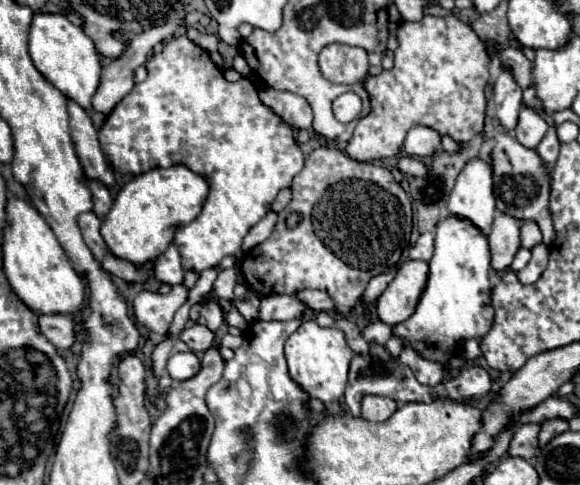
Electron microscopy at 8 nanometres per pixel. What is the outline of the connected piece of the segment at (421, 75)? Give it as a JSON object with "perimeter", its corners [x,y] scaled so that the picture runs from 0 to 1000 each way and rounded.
{"perimeter":[[[731,33],[724,45],[693,45],[686,58],[686,99],[679,107],[679,136],[672,144],[659,144],[655,157],[634,153],[634,111],[628,99],[600,95],[600,91],[566,91],[555,99],[548,115],[552,148],[562,165],[576,173],[617,173],[628,169],[628,181],[638,198],[641,231],[617,247],[617,260],[597,301],[597,318],[617,334],[638,330],[662,330],[686,322],[700,285],[700,272],[714,260],[738,260],[748,264],[755,276],[772,276],[786,293],[807,293],[834,264],[834,227],[838,227],[838,198],[834,181],[845,165],[845,120],[831,82],[817,70],[817,62],[786,33]]]}

